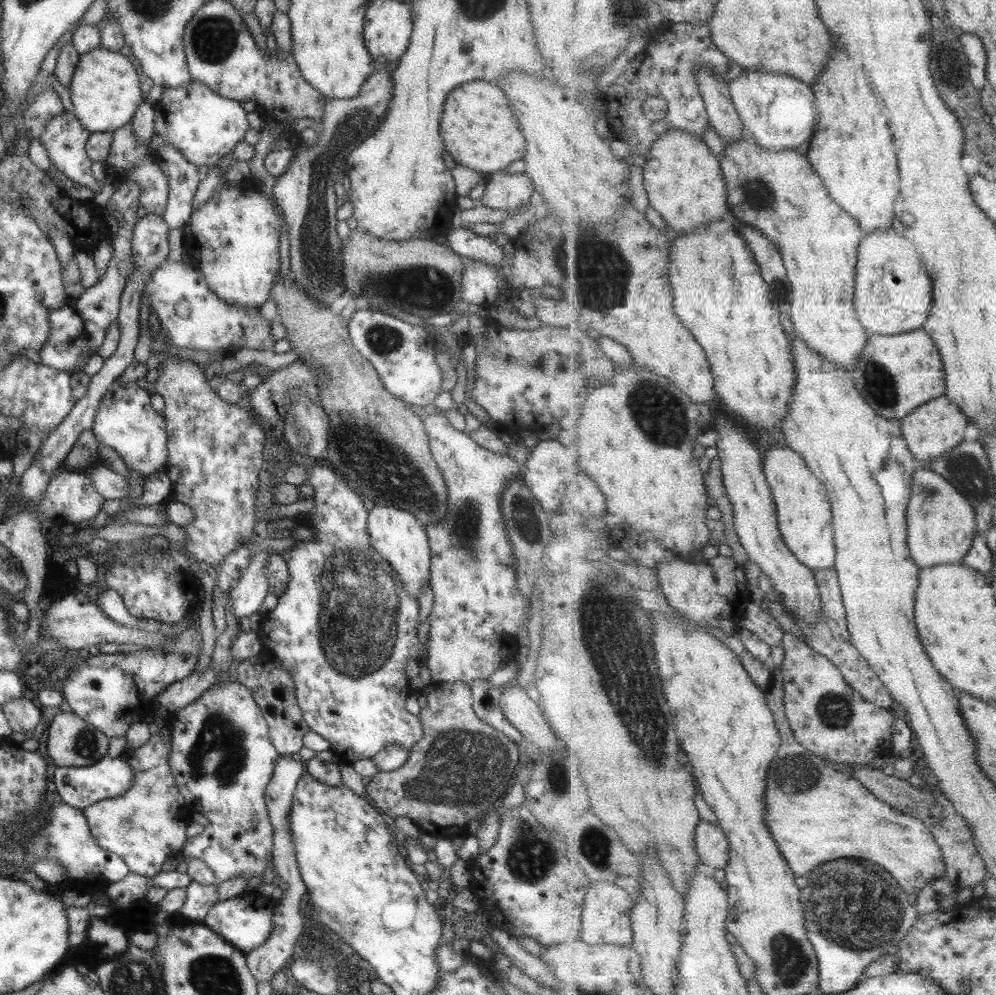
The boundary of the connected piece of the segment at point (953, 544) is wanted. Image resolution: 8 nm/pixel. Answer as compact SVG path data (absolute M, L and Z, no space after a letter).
M929 468L917 470L908 504L908 545L920 569L963 564L979 532L977 521L976 510L970 500L947 478Z

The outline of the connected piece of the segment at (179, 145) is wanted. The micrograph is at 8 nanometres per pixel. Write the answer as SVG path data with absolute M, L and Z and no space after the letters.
M196 80L187 87L164 89L153 109L153 133L196 167L203 164L213 168L220 158L229 154L235 143L243 142L243 134L248 129L246 112L236 100L222 98Z

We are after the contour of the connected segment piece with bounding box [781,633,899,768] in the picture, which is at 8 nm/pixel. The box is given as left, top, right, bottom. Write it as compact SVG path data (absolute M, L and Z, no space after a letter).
M786 633L782 640L784 660L781 669L784 671L784 705L790 727L796 739L807 750L813 751L826 761L833 761L843 768L847 765L871 765L871 760L883 754L892 752L892 736L894 724L899 712L894 709L884 709L874 702L869 702L852 686L849 686L844 674L824 654L819 654L805 641L797 636Z

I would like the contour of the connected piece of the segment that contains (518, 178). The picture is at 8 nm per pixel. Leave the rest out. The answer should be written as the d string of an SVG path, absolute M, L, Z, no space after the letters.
M497 171L485 176L485 189L480 201L486 207L493 210L516 209L526 205L534 191L531 179L524 173L513 173Z

